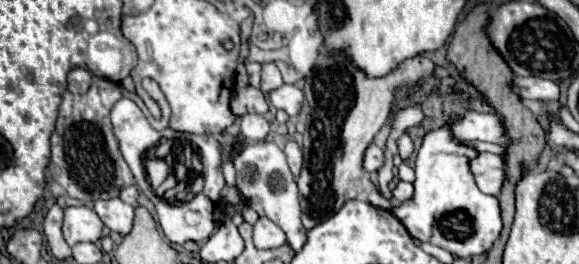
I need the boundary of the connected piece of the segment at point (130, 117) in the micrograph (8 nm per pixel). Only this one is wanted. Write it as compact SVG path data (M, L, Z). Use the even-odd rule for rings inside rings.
M122 98L114 104L112 112L112 126L114 136L118 138L122 156L126 160L138 187L144 192L152 192L147 182L146 170L143 159L148 148L160 142L160 138L182 138L174 130L166 128L164 132L156 132L148 120L144 118L138 104L130 98Z

